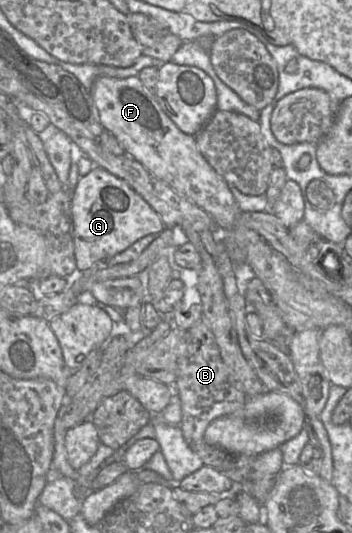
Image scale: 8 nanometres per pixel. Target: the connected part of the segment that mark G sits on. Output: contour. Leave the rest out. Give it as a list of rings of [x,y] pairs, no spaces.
[[[101,167],[79,178],[71,211],[74,255],[80,271],[116,255],[146,235],[161,233],[165,227],[157,212],[126,181]]]

